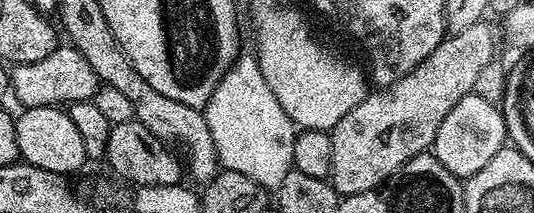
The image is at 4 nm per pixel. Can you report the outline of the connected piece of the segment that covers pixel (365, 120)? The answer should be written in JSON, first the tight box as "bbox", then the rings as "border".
{"bbox":[332,20,498,197],"border":[[[485,20],[477,21],[468,31],[450,33],[442,40],[440,47],[432,51],[424,63],[420,63],[408,75],[404,75],[396,83],[379,88],[378,93],[371,92],[336,127],[332,130],[332,147],[334,148],[334,168],[332,170],[332,184],[336,192],[342,197],[360,195],[364,191],[381,189],[387,179],[398,170],[408,159],[427,152],[436,139],[436,131],[440,131],[440,123],[444,123],[448,111],[460,103],[468,94],[474,91],[476,78],[480,70],[488,67],[488,63],[495,60],[498,49],[498,37],[494,29],[486,25]]]}

